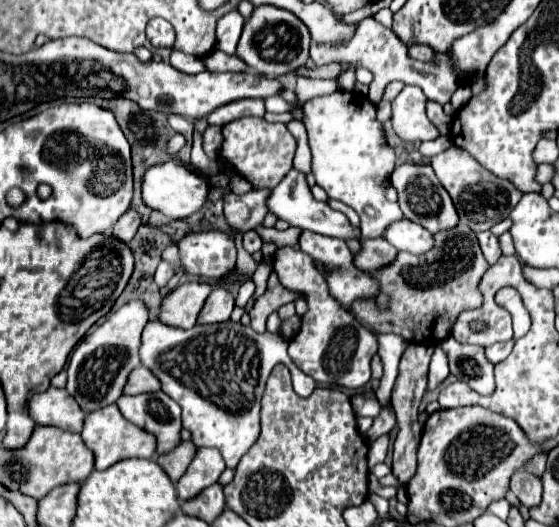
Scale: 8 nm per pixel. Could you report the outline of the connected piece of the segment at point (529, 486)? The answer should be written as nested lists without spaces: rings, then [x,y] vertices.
[[[520,472],[516,478],[512,478],[510,490],[520,498],[520,502],[526,508],[534,508],[540,504],[542,482],[536,480],[536,476],[528,476],[526,472]]]

